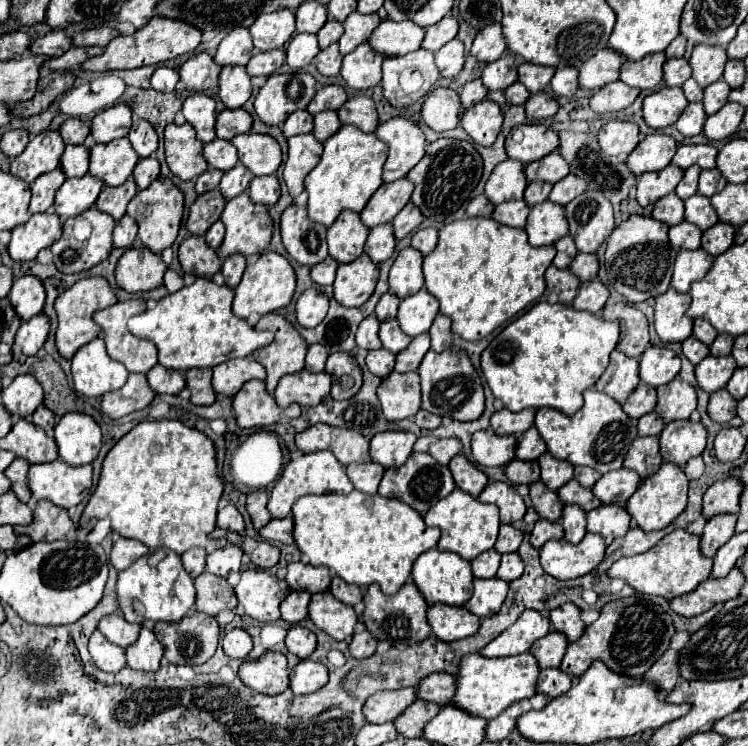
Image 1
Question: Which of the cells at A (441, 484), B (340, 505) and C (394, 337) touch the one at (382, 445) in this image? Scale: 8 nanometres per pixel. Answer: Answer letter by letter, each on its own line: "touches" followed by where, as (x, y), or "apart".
A: touches (401, 464)
B: apart
C: apart

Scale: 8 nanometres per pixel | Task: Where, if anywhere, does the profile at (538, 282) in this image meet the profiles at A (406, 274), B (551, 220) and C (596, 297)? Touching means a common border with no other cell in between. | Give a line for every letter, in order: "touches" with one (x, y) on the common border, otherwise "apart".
A: touches (423, 272)
B: touches (534, 245)
C: apart

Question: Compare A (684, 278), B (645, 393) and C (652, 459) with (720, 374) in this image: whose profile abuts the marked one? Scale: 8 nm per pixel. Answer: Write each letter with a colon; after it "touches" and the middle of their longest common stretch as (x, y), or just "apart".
A: apart
B: apart
C: apart

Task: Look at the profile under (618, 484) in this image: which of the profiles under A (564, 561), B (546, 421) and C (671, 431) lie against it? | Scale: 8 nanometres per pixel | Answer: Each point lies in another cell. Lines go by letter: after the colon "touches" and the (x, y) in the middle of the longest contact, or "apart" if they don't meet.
A: apart
B: touches (612, 469)
C: apart

